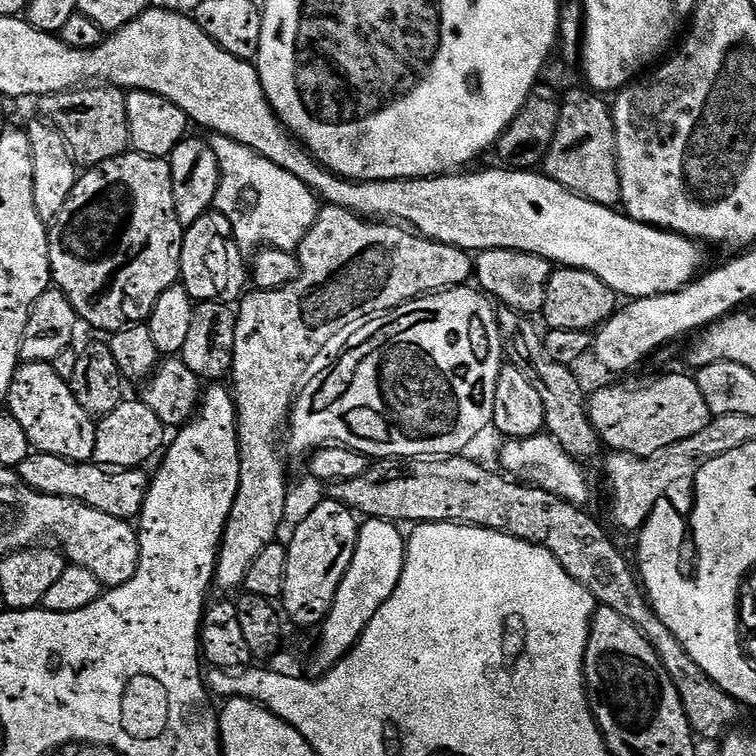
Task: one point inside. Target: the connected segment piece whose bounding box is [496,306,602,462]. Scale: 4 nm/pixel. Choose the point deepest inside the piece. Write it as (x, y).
(564, 404)

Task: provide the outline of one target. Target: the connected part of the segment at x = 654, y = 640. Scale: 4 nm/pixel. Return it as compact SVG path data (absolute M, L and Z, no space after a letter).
M461 454L435 458L376 460L358 478L329 483L327 495L338 501L339 504L345 504L364 518L393 522L412 520L411 522L416 524L472 524L475 528L489 528L495 532L504 532L508 536L550 550L550 554L554 554L554 558L558 558L558 562L564 567L566 574L570 574L570 578L574 582L581 584L595 598L599 607L609 608L617 614L622 614L622 618L630 621L648 639L650 646L654 646L666 674L670 674L670 678L678 690L688 725L692 728L693 733L701 741L703 741L702 739L719 741L735 725L732 723L739 718L740 712L742 713L741 705L736 703L733 696L726 695L703 672L698 666L698 662L694 662L694 658L690 658L690 654L686 654L686 650L678 642L678 638L674 638L672 631L658 619L652 610L652 605L646 599L646 593L633 565L631 568L627 558L612 545L612 540L604 533L603 526L590 513L584 512L588 510L583 507L572 504L569 500L563 500L560 496L550 494L527 482L517 482L499 471L491 472L490 469L483 468L482 465L475 464L466 457L467 455Z

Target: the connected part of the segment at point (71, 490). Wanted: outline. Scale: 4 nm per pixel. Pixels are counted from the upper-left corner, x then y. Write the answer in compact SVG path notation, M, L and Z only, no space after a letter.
M35 450L29 451L18 471L26 486L42 494L77 500L94 510L102 510L102 514L110 514L110 518L129 522L139 517L140 508L144 505L144 493L148 491L150 483L149 477L144 477L145 473L139 468L111 472L95 462L77 462Z

